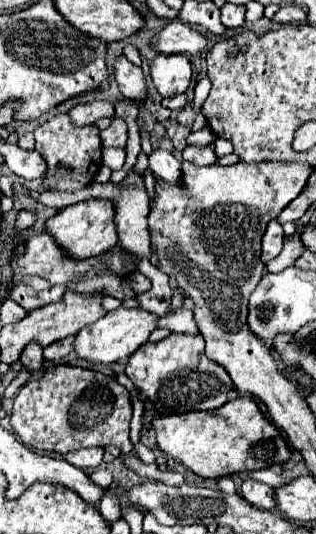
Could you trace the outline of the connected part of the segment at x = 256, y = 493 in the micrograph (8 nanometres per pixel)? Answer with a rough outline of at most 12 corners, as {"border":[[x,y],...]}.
{"border":[[246,480],[242,496],[260,510],[272,510],[274,490],[262,482]]}

